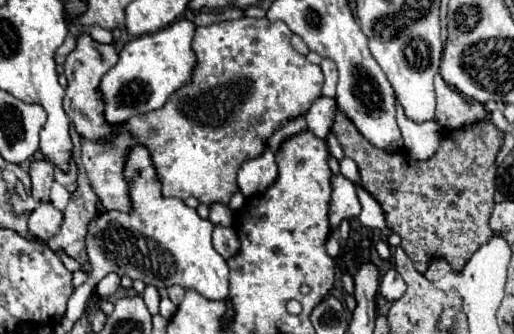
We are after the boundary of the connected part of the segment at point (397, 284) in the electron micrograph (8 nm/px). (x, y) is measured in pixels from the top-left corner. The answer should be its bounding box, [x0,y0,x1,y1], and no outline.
[380,268,406,300]

